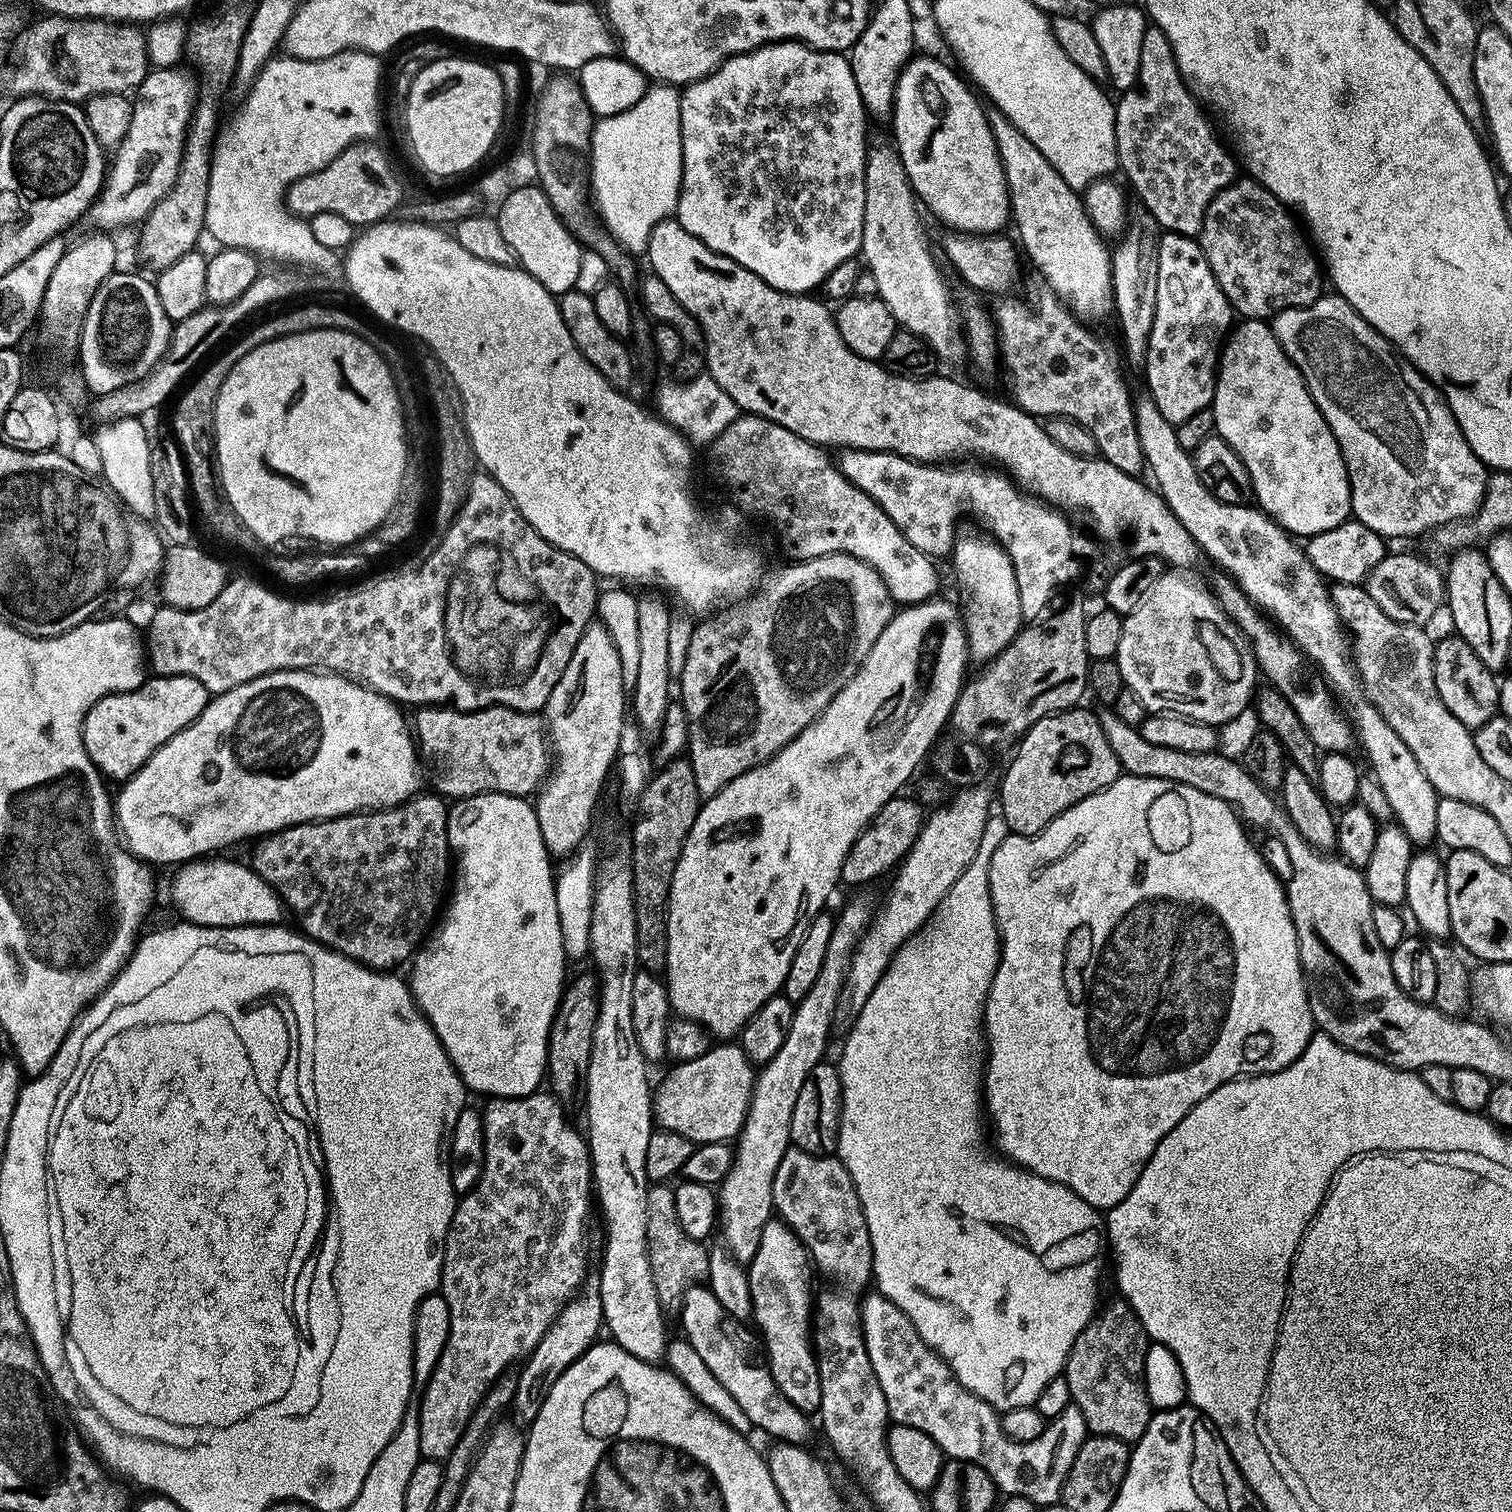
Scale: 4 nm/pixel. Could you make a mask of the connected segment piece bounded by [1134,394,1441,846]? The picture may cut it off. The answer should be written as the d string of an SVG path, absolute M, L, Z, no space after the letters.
M1147 394L1141 396L1141 400L1137 399L1134 404L1136 429L1138 430L1138 438L1142 442L1144 459L1150 472L1152 468L1152 476L1156 479L1154 484L1161 498L1170 506L1170 510L1178 518L1178 522L1182 522L1182 526L1186 526L1190 538L1194 538L1194 542L1200 547L1201 553L1205 557L1209 556L1214 563L1224 567L1221 569L1235 580L1236 585L1252 599L1253 604L1265 616L1275 621L1280 631L1319 669L1324 679L1328 681L1333 693L1343 703L1345 700L1349 704L1346 712L1350 717L1350 723L1357 736L1358 744L1364 747L1364 752L1368 755L1369 762L1372 763L1373 769L1371 768L1371 771L1382 786L1382 790L1386 790L1386 798L1390 801L1390 810L1395 823L1399 824L1400 829L1410 837L1413 845L1431 845L1428 843L1433 843L1436 840L1438 802L1441 797L1434 790L1434 786L1430 786L1430 778L1426 778L1426 774L1422 774L1422 766L1418 766L1418 758L1414 758L1414 754L1410 754L1410 746L1406 746L1406 742L1402 742L1402 738L1398 738L1398 734L1394 734L1390 722L1386 722L1386 718L1382 718L1382 714L1362 691L1360 678L1356 675L1350 648L1346 643L1346 629L1340 623L1340 615L1336 613L1331 595L1326 591L1324 577L1309 562L1307 551L1301 545L1299 548L1296 545L1299 543L1289 533L1285 532L1272 517L1261 512L1259 507L1248 504L1231 504L1214 498L1214 494L1210 494L1210 490L1206 490L1202 478L1198 478L1198 470L1192 461L1192 452L1180 445L1180 436L1176 433L1179 431L1169 420L1162 418L1162 410L1158 410L1158 406L1152 401L1151 396Z

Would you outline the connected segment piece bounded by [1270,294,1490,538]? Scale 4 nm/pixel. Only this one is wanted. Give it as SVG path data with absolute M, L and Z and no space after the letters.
M1339 294L1331 295L1321 295L1320 299L1314 301L1310 306L1282 310L1272 317L1270 323L1272 333L1278 338L1282 350L1288 355L1290 362L1294 362L1294 366L1298 366L1298 370L1308 387L1309 394L1314 398L1318 410L1322 410L1326 422L1338 442L1344 465L1348 471L1352 516L1357 520L1361 520L1367 528L1374 530L1379 536L1385 538L1391 538L1391 536L1420 536L1423 532L1429 531L1428 533L1431 533L1439 528L1441 524L1459 522L1475 516L1476 511L1480 509L1481 502L1484 500L1484 491L1488 485L1490 472L1486 465L1476 457L1474 450L1470 450L1470 442L1466 442L1466 438L1462 434L1462 430L1458 426L1458 422L1454 418L1443 392L1431 380L1426 379L1417 368L1413 368L1407 362L1401 362L1398 359L1396 349L1389 344L1388 339L1382 334L1378 334L1378 330L1374 330L1374 326L1370 326L1370 322L1366 322L1366 318L1362 318L1362 314L1358 314L1358 310L1354 310L1354 306L1350 306L1350 302L1343 300Z

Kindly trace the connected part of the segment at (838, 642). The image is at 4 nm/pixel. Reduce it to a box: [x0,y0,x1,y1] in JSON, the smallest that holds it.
[678,552,894,798]

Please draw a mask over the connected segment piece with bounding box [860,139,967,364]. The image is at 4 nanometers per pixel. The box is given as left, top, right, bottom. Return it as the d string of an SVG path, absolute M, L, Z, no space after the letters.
M873 139L868 146L868 157L864 160L864 189L866 190L866 203L863 207L863 230L862 230L862 248L860 251L863 263L867 268L867 271L873 274L874 279L876 281L876 285L878 286L878 297L880 300L886 302L887 308L890 310L892 314L894 314L894 318L896 320L897 325L904 329L907 332L910 332L917 337L921 338L922 341L927 345L928 348L934 353L935 357L939 361L946 361L950 364L954 364L960 360L964 360L967 357L967 345L964 342L963 335L961 334L962 330L962 318L961 315L956 312L954 308L954 302L952 300L952 296L950 294L950 288L939 268L934 260L934 256L930 250L930 244L928 242L928 238L926 236L926 232L924 230L924 226L922 224L922 220L920 218L920 211L918 201L915 197L915 192L912 190L912 184L908 181L908 175L906 174L906 170L902 166L902 158L900 157L899 152L896 151L895 147L891 143L888 144L884 140L876 140Z

